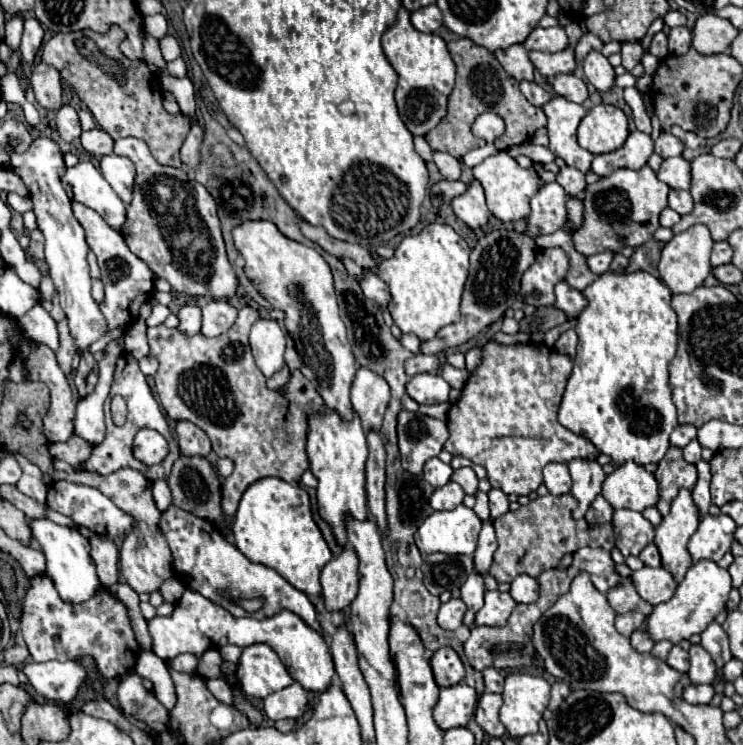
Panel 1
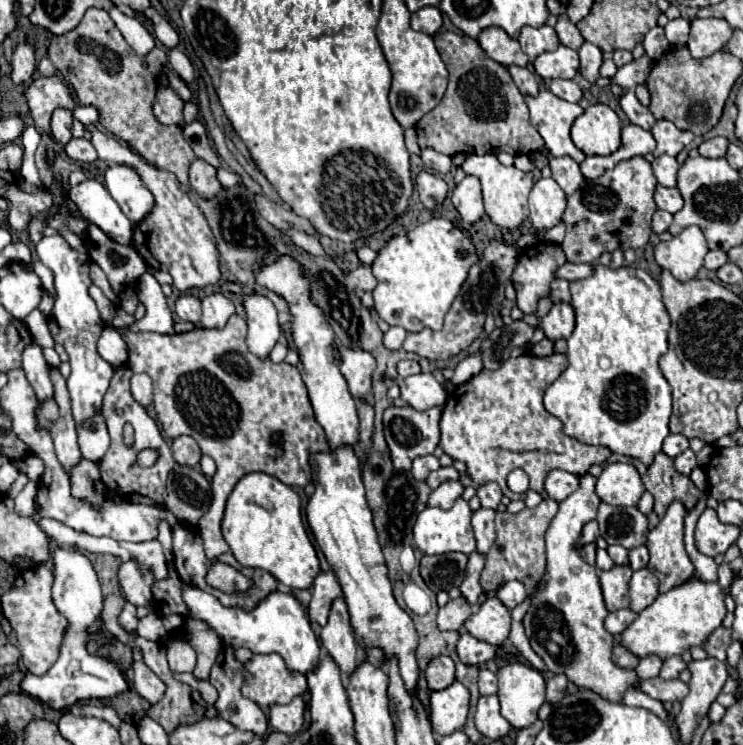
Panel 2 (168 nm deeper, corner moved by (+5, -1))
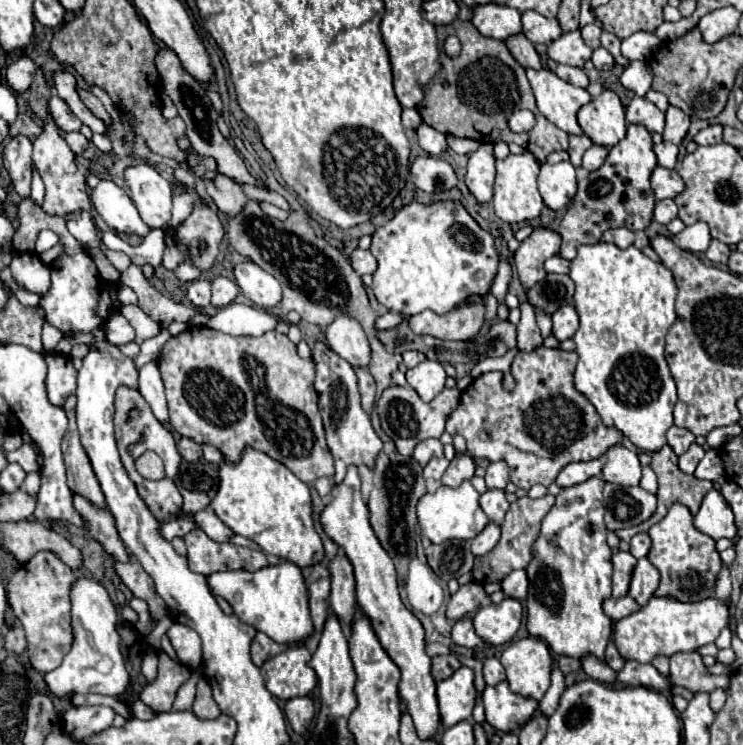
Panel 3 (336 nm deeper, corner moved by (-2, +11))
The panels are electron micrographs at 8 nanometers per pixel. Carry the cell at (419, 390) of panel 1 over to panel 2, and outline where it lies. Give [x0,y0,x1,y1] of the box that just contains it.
[400,374,448,410]

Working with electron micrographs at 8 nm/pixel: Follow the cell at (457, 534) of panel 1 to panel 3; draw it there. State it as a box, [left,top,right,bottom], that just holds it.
[417,482,489,544]

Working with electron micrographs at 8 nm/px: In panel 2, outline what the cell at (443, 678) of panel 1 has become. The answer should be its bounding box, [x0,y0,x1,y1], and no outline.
[424,656,454,690]

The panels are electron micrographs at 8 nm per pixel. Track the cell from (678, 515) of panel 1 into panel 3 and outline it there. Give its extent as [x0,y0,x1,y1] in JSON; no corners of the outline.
[647,504,721,600]

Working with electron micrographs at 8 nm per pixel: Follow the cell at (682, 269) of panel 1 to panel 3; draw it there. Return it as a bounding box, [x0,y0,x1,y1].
[673,222,711,252]

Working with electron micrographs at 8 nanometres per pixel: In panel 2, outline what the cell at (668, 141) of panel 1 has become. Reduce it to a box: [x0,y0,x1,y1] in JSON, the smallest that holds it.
[652,120,684,156]

